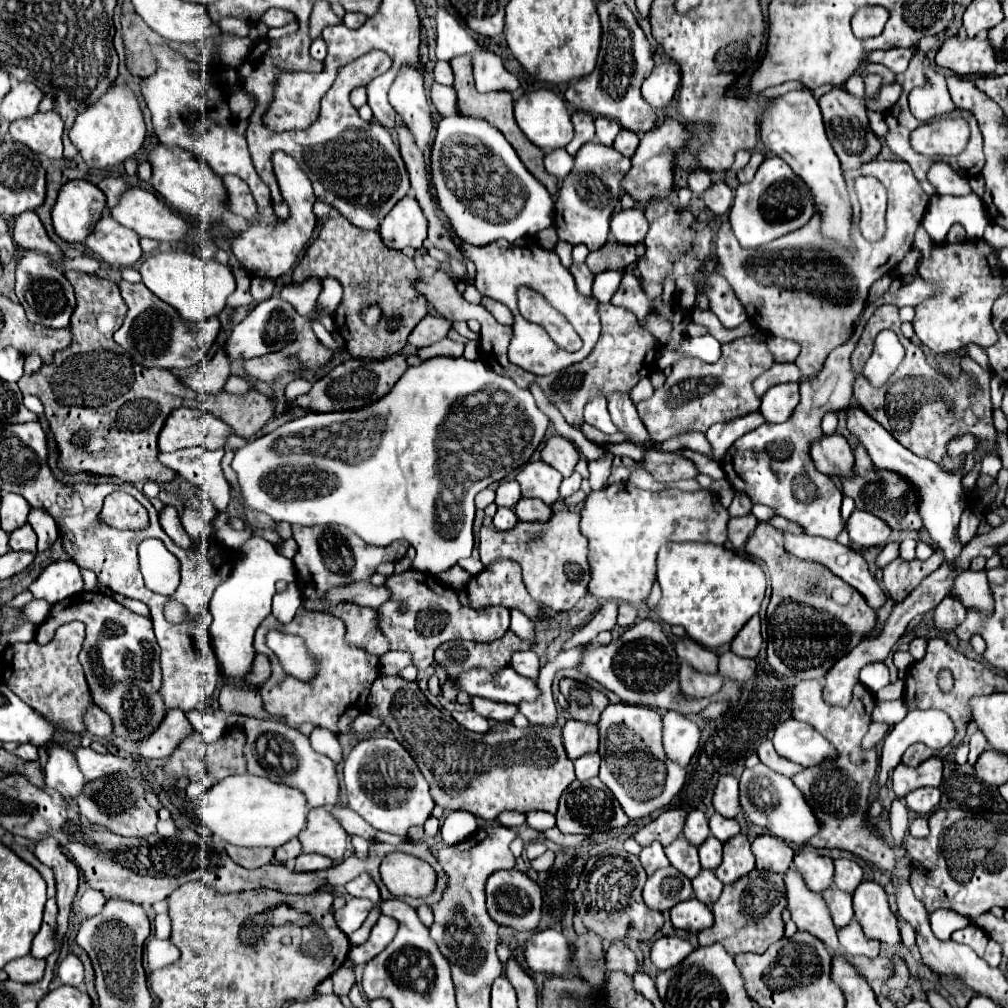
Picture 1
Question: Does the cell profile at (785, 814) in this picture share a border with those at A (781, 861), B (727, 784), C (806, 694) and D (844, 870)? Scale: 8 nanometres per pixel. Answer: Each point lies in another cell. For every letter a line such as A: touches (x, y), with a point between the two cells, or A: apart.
A: touches (779, 837)
B: touches (739, 797)
C: touches (809, 807)
D: apart

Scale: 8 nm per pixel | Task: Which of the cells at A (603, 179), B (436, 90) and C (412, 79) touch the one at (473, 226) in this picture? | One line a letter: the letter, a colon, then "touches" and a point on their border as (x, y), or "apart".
A: touches (553, 211)
B: touches (450, 116)
C: touches (432, 146)

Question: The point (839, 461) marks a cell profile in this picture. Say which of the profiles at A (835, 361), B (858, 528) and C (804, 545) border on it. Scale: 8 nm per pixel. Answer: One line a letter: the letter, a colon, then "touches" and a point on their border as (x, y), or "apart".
A: touches (813, 461)
B: apart
C: apart

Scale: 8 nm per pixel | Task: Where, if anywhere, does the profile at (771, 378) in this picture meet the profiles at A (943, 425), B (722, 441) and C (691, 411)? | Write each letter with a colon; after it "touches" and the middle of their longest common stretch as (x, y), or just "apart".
A: apart
B: apart
C: touches (756, 378)

